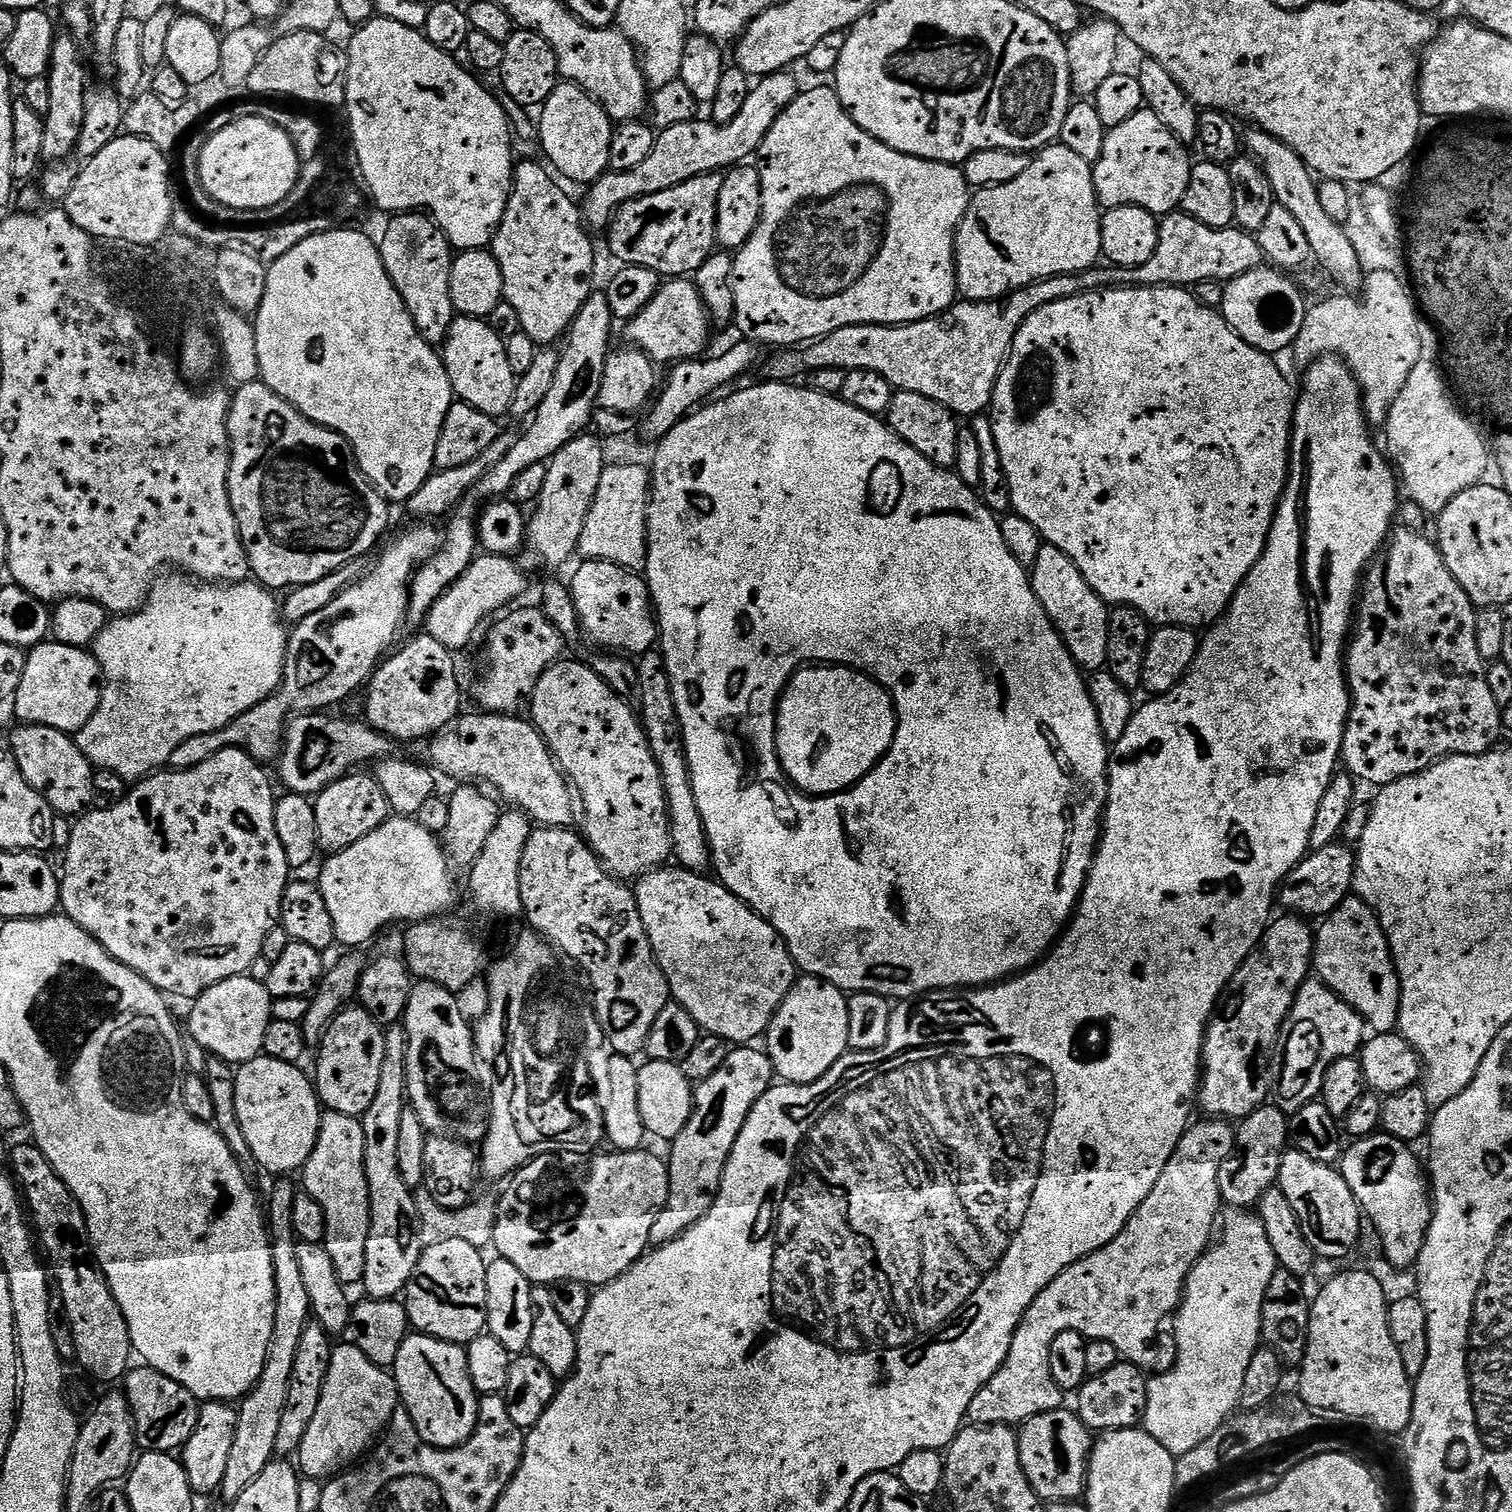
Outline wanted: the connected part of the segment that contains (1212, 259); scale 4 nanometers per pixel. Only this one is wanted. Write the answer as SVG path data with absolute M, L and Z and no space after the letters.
M1177 210L1163 217L1158 246L1154 254L1150 254L1150 262L1142 262L1142 266L1093 266L1075 276L1051 276L1011 293L1003 303L991 300L957 303L954 308L956 316L948 314L943 319L919 320L913 324L842 326L842 330L834 330L834 334L823 336L807 346L777 351L772 354L776 356L769 360L767 357L762 364L763 379L787 384L807 377L814 370L837 368L847 373L874 370L882 374L893 389L926 394L926 398L934 398L934 402L945 404L957 417L971 418L989 411L996 380L1012 350L1016 331L1034 310L1050 302L1074 298L1082 292L1113 286L1192 290L1198 282L1227 282L1238 278L1261 267L1265 260L1259 239L1253 233L1235 226L1211 228L1206 226L1206 222L1198 222L1198 218L1190 218L1190 214Z

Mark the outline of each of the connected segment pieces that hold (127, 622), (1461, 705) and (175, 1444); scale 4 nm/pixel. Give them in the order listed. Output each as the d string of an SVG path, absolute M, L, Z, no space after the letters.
M172 574L169 580L161 579L153 587L147 604L135 614L120 614L109 619L107 626L98 634L94 645L94 655L100 664L102 679L101 698L98 710L82 726L80 732L75 733L76 745L82 754L97 769L105 768L116 776L125 776L128 782L136 782L149 775L153 770L169 763L174 750L197 734L218 732L225 728L230 721L236 720L242 713L248 712L254 706L276 694L284 679L285 656L288 653L289 633L280 615L280 606L264 586L250 580L241 584L218 585L211 582L201 582L186 574Z
M1403 526L1397 527L1391 533L1390 543L1383 553L1383 556L1385 555L1384 564L1373 563L1363 577L1362 591L1358 596L1358 611L1354 616L1354 631L1351 633L1350 643L1346 648L1348 690L1352 693L1353 698L1352 709L1348 712L1348 725L1342 738L1340 760L1343 767L1344 764L1348 767L1345 768L1347 775L1357 781L1365 780L1368 784L1376 784L1375 786L1393 784L1396 780L1425 772L1429 766L1448 756L1480 756L1483 752L1491 752L1497 747L1496 739L1502 736L1500 723L1502 706L1498 702L1494 702L1494 694L1490 694L1488 668L1482 654L1478 654L1478 626L1476 625L1478 609L1466 594L1466 590L1462 590L1462 586L1458 586L1454 574L1450 574L1439 547L1433 541L1431 544L1427 538L1427 535L1414 533Z
M147 1366L139 1367L133 1367L122 1381L122 1391L132 1411L137 1449L141 1453L175 1453L183 1449L184 1443L194 1434L198 1426L201 1401L190 1394L186 1386L174 1382L174 1378L166 1378L166 1374Z

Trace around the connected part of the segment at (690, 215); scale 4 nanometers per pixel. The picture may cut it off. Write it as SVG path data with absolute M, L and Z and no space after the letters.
M711 172L690 178L682 186L626 202L606 229L609 250L624 266L649 268L664 278L691 277L717 247L718 196L723 181L721 173Z

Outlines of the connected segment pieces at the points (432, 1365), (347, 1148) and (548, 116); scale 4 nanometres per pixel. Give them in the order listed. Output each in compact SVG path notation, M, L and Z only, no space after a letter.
M410 1334L402 1342L402 1350L398 1350L394 1375L396 1389L400 1392L400 1404L410 1414L418 1434L422 1434L422 1438L430 1446L456 1448L472 1437L472 1431L476 1428L480 1401L470 1382L467 1351L461 1345L451 1344L433 1336Z
M325 1111L320 1118L320 1129L317 1132L317 1141L310 1158L304 1163L303 1191L318 1206L322 1206L324 1215L324 1249L330 1254L330 1262L334 1266L334 1274L338 1274L341 1284L359 1285L364 1279L366 1266L366 1238L370 1238L372 1215L370 1214L370 1186L366 1182L366 1162L364 1161L364 1126L361 1117L350 1114L338 1114Z
M567 82L557 83L550 98L539 109L538 125L539 147L544 156L548 155L547 163L561 177L564 175L568 180L577 180L583 186L588 186L609 171L614 124L604 112L600 101L594 99L585 88Z

